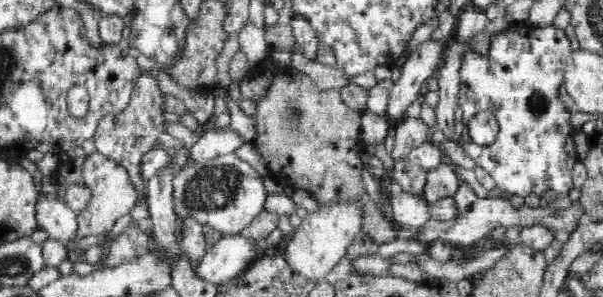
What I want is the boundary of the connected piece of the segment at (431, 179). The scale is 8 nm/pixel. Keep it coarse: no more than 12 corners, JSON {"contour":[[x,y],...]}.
{"contour":[[445,162],[428,169],[422,196],[454,197],[457,172]]}

